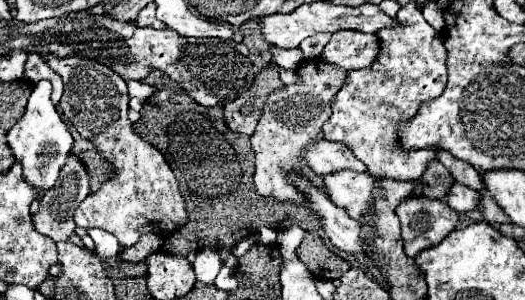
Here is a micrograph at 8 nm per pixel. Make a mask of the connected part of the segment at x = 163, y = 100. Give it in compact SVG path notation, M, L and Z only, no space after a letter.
M153 70L143 82L157 86L157 94L141 108L135 132L165 156L179 180L189 212L189 222L165 240L163 248L167 252L187 256L189 250L197 252L197 248L215 248L217 252L231 250L239 240L257 232L261 226L269 226L273 230L301 226L303 230L317 230L323 236L323 220L315 218L315 214L307 208L257 194L253 188L255 154L251 150L249 136L227 128L223 106L205 108L197 104L167 74L157 70Z

